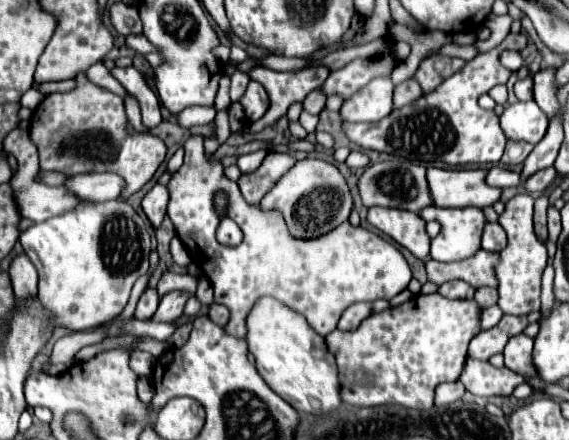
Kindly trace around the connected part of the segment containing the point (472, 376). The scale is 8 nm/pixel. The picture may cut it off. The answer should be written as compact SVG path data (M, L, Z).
M467 359L465 369L459 379L465 383L467 391L481 397L511 395L513 387L527 383L527 377L515 371L485 367L485 361L475 361L475 359Z

